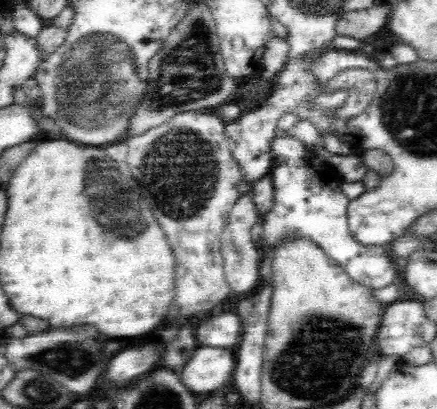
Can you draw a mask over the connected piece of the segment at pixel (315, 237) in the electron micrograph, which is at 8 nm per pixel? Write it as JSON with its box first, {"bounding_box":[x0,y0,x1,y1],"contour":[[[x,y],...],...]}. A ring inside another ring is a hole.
{"bounding_box":[260,136,401,290],"contour":[[[274,136],[271,146],[277,158],[268,174],[273,180],[274,200],[272,208],[260,219],[260,244],[268,249],[288,236],[308,238],[344,267],[354,282],[376,290],[396,283],[400,279],[401,268],[395,263],[394,257],[386,253],[385,246],[362,245],[348,229],[346,210],[351,200],[340,189],[343,180],[338,171],[306,149],[294,136]]]}

